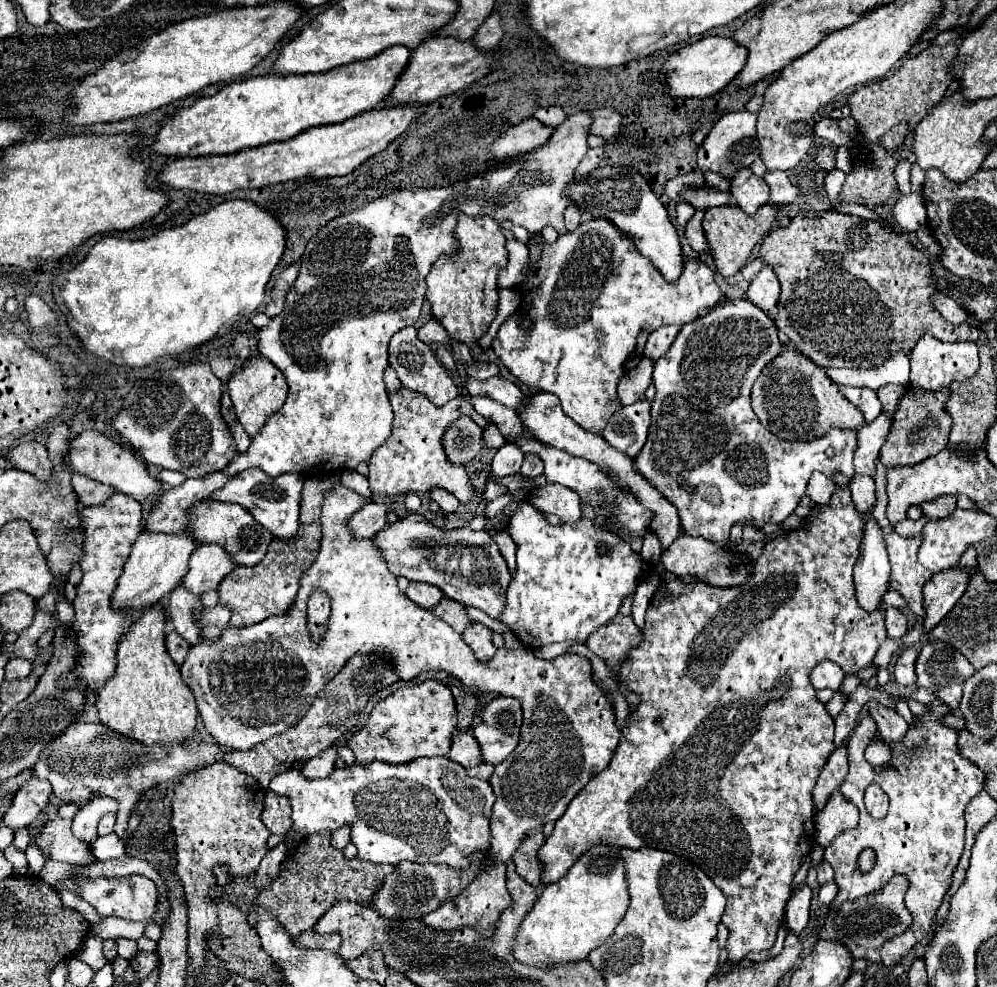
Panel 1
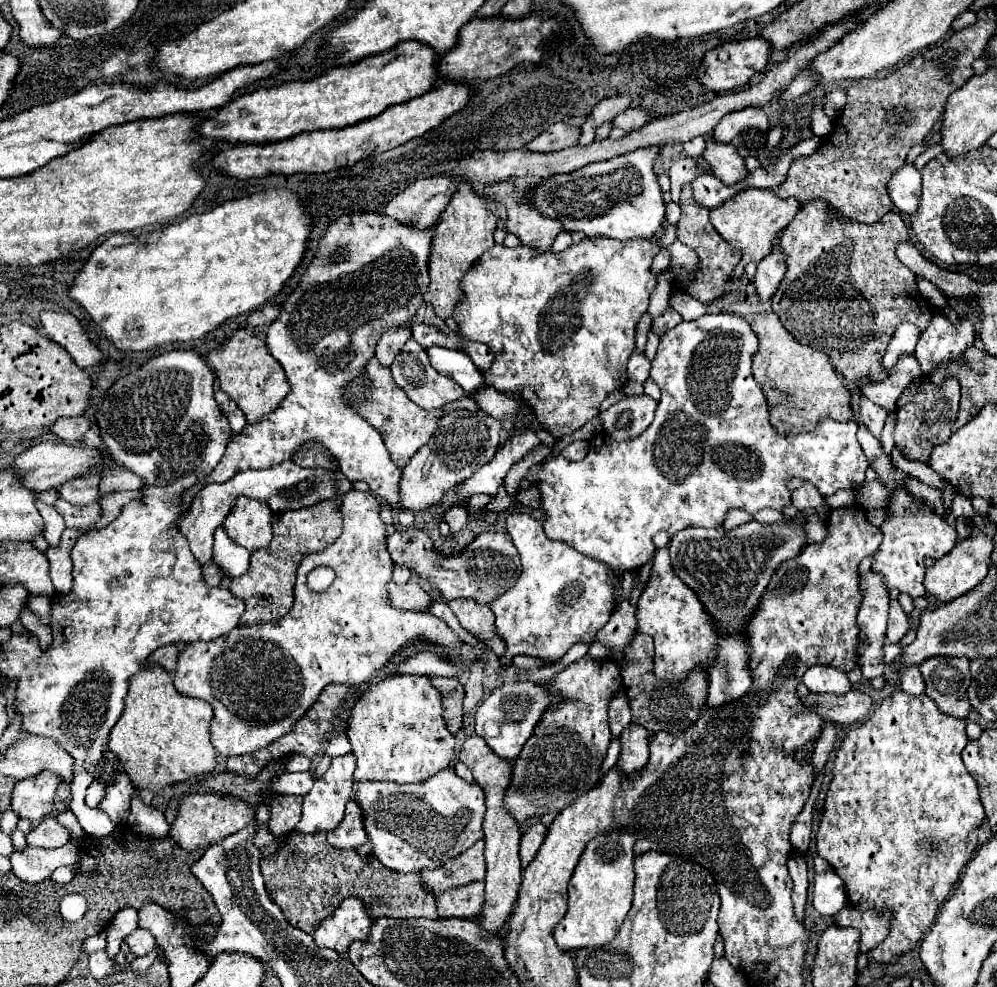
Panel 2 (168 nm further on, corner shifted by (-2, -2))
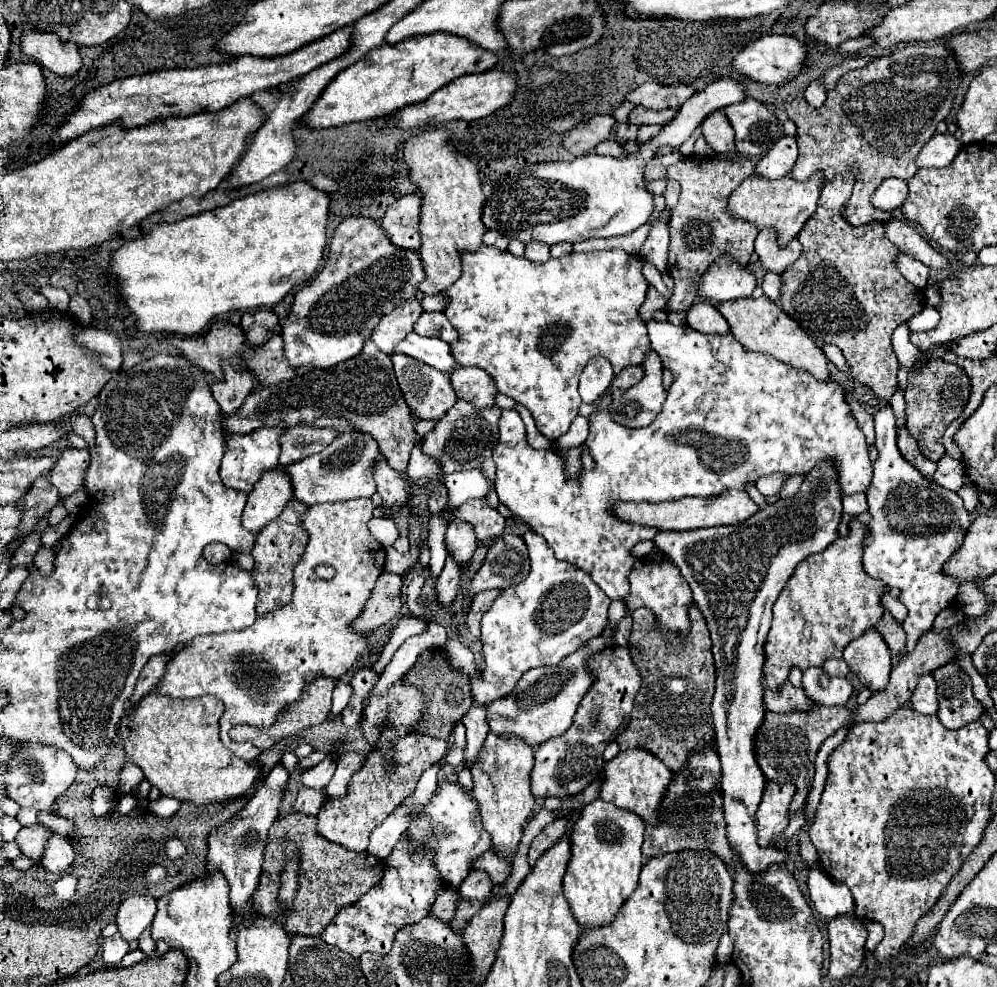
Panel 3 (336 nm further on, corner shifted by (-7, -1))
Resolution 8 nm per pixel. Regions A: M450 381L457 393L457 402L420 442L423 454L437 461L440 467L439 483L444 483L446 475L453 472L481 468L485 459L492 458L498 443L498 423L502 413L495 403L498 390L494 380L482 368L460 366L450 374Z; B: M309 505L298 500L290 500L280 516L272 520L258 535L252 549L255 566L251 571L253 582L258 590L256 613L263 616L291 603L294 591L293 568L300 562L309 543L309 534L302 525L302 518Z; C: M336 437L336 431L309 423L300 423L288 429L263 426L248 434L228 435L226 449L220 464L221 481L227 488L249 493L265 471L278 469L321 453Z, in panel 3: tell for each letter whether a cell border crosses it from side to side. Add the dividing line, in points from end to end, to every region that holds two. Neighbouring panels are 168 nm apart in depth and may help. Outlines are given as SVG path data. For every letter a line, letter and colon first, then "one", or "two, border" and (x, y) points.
A: two, border (458, 399), (464, 398), (481, 408), (495, 405)
B: one
C: two, border (286, 429), (279, 439), (280, 450), (277, 461), (279, 466)

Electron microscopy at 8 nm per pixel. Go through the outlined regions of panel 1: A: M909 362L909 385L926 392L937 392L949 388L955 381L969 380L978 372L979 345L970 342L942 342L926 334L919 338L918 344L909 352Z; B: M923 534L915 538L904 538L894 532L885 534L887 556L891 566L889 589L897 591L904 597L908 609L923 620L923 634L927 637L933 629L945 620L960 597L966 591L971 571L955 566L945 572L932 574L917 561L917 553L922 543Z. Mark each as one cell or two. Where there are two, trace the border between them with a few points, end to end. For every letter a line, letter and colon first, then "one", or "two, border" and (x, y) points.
A: one
B: two, border (933, 574), (922, 588), (921, 617)

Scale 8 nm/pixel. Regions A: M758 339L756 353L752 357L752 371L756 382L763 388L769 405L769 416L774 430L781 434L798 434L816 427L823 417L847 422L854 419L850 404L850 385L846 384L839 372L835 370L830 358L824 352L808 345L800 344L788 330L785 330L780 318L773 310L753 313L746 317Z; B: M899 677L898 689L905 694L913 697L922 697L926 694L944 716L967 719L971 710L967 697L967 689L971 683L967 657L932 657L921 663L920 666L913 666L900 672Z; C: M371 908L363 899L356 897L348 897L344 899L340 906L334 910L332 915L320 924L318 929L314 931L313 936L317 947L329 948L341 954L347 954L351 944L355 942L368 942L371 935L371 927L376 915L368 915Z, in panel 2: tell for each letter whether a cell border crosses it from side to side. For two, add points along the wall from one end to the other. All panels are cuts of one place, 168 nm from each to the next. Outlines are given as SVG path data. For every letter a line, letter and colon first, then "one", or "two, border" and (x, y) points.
A: one
B: two, border (919, 666), (923, 680), (925, 693)
C: one

